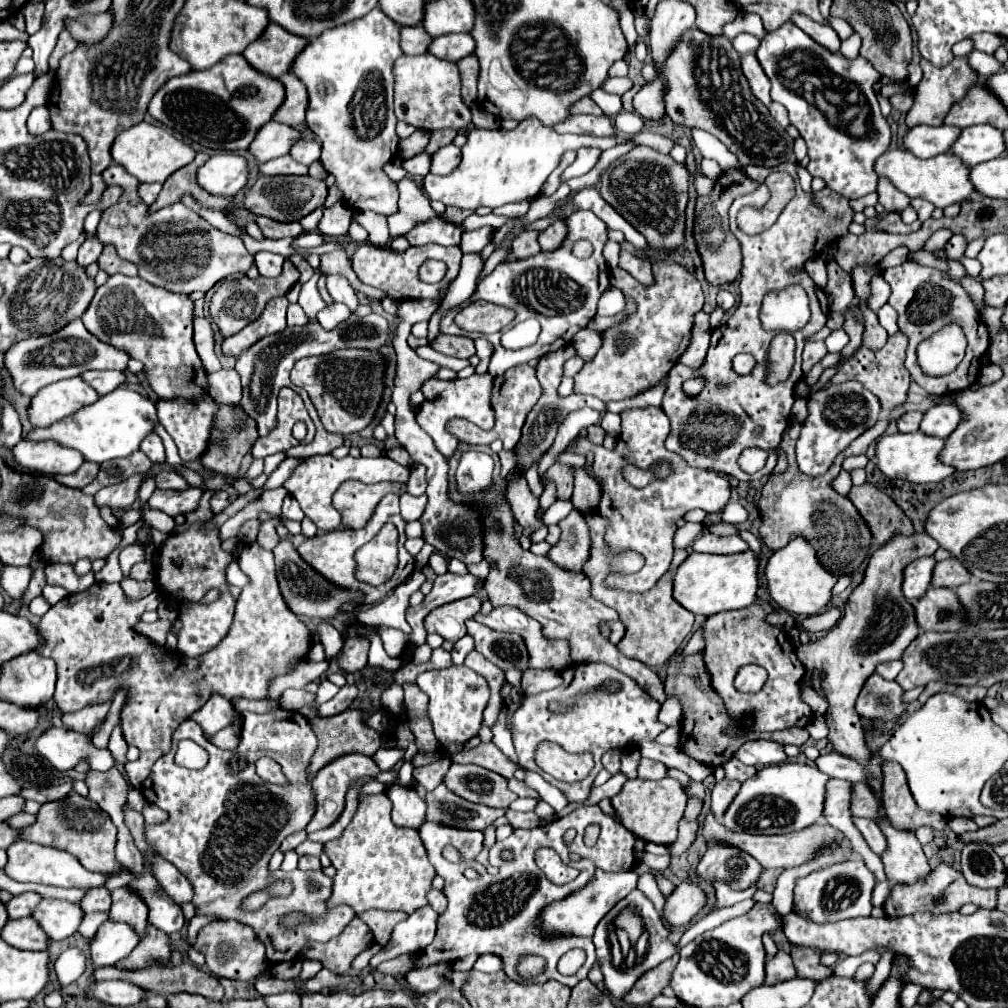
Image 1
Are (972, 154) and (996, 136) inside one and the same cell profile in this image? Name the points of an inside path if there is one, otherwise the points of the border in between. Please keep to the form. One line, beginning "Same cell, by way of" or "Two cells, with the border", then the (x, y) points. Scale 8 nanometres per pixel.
Same cell, by way of (983, 144)

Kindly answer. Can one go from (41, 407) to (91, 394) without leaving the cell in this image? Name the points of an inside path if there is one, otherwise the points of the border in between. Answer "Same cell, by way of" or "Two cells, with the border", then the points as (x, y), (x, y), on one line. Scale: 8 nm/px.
Same cell, by way of (68, 405)

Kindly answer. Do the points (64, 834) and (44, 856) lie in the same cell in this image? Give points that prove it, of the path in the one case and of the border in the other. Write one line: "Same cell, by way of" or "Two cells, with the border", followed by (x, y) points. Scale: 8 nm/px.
Two cells, with the border (22, 840), (29, 840), (39, 845), (68, 851), (79, 860), (79, 863), (87, 871), (111, 875)

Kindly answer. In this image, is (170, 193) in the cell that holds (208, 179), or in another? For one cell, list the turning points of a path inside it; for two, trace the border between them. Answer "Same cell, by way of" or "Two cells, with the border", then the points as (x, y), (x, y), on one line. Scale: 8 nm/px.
Two cells, with the border (210, 156), (210, 159), (204, 162), (204, 165), (198, 170), (197, 179), (199, 185), (213, 195), (233, 198)

